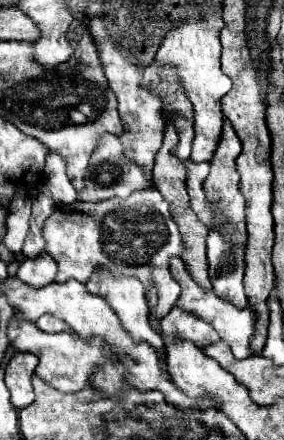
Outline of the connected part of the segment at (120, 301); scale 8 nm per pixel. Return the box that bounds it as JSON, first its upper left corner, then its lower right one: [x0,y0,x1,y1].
[87,268,165,366]

